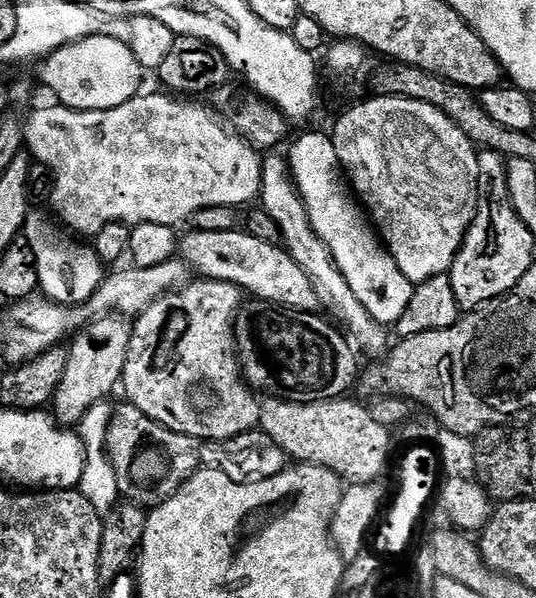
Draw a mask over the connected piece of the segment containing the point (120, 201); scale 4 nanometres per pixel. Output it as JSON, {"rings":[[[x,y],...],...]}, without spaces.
{"rings":[[[144,93],[138,98],[121,104],[121,108],[109,108],[108,110],[71,110],[67,106],[50,104],[51,106],[43,106],[40,110],[32,109],[30,111],[32,114],[29,116],[26,115],[23,128],[23,141],[32,159],[40,167],[50,170],[53,179],[51,193],[49,195],[49,203],[51,202],[52,206],[50,209],[53,211],[54,217],[68,231],[74,232],[79,236],[94,236],[97,232],[101,232],[101,228],[105,228],[110,222],[125,222],[128,224],[152,222],[153,224],[165,224],[166,226],[175,228],[178,227],[178,222],[186,223],[194,214],[201,212],[201,208],[213,208],[214,206],[243,208],[258,199],[259,189],[261,188],[261,172],[263,171],[260,151],[254,150],[246,140],[240,138],[234,130],[228,128],[225,125],[224,119],[222,122],[213,111],[206,110],[203,106],[194,106],[191,103],[194,101],[180,100],[178,97],[168,96],[166,93],[163,93],[164,95],[146,94]]]}

